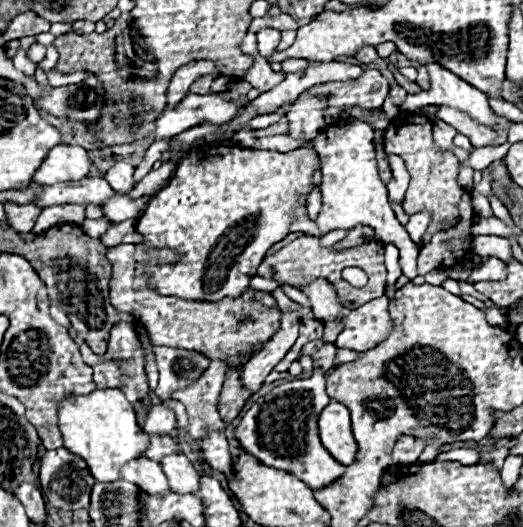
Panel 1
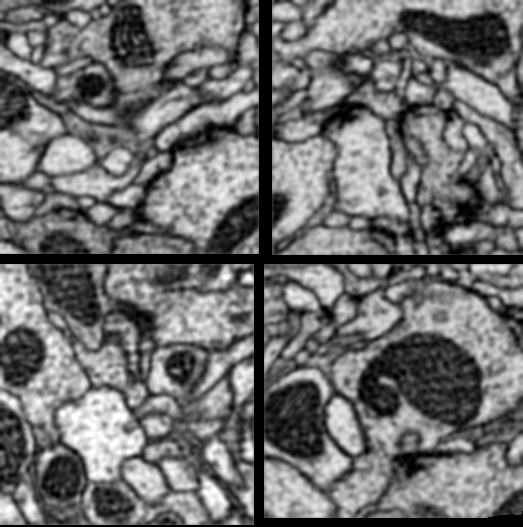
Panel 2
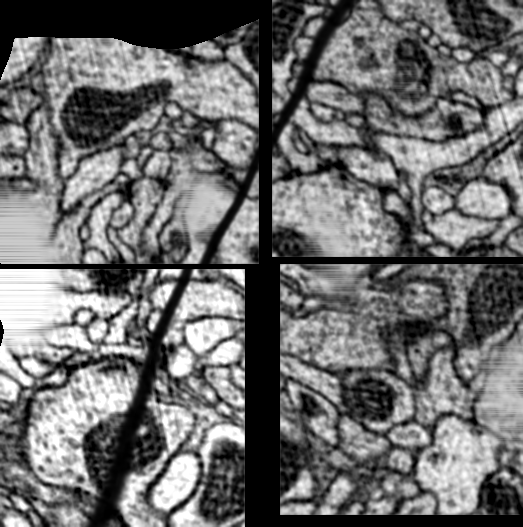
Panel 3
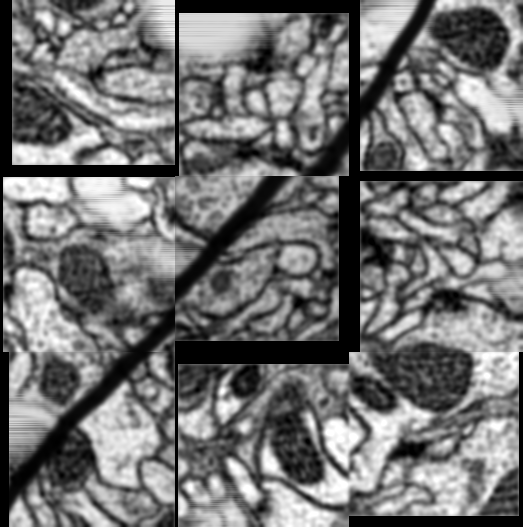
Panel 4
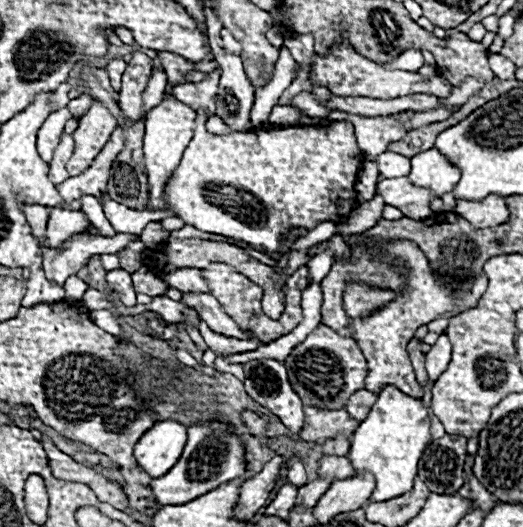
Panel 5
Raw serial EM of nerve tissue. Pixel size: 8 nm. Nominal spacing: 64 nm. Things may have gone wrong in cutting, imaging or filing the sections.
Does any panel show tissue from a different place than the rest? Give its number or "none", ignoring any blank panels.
none

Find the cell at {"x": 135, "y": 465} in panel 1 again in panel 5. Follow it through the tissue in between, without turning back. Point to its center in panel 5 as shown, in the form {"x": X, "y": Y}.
{"x": 346, "y": 495}

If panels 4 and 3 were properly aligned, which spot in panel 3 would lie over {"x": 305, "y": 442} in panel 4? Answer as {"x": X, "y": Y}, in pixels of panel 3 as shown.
{"x": 211, "y": 485}

